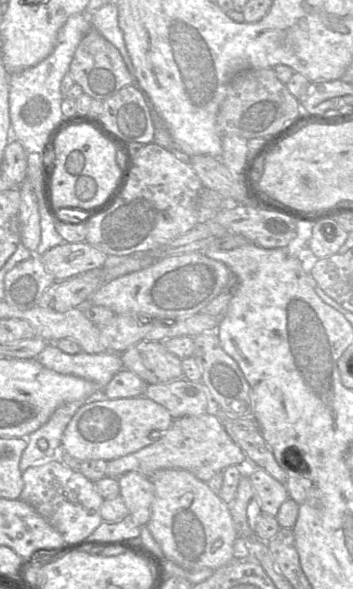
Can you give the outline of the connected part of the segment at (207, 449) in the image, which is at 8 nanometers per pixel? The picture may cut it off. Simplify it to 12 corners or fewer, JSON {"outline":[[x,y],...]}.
{"outline":[[210,413],[174,419],[106,477],[184,469],[208,482],[246,458]]}

